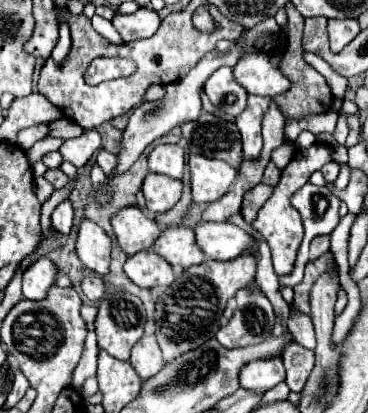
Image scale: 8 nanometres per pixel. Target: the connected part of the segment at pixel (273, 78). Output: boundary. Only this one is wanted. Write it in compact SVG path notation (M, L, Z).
M246 54L234 66L234 78L248 94L274 98L290 88L290 80L270 62L268 54Z

